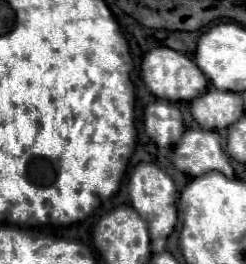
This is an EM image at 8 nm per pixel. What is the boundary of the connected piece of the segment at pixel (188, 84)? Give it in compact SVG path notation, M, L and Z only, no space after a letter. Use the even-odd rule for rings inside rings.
M158 46L143 57L142 80L154 96L162 100L170 100L170 102L190 102L208 90L208 80L198 70L198 66L188 56L176 50L170 50L166 46Z

